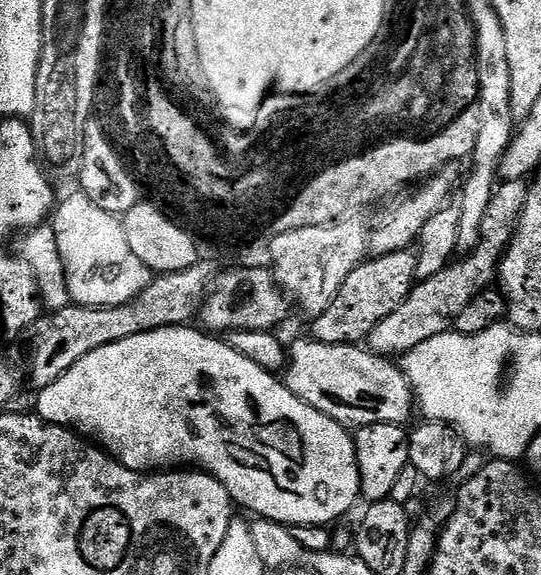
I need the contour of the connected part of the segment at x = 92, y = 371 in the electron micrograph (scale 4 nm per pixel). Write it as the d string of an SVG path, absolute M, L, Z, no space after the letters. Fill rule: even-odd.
M183 325L180 327L161 327L155 331L148 333L140 333L136 337L128 337L124 341L116 341L112 345L104 345L100 349L96 349L92 353L88 353L88 357L84 357L80 361L76 361L76 365L72 365L72 369L68 369L68 373L64 373L56 381L52 381L52 385L41 388L38 394L38 408L36 414L38 418L43 419L45 423L54 423L57 427L66 427L68 430L77 433L79 436L85 437L91 444L97 445L101 450L105 451L111 459L116 460L120 465L124 465L130 471L140 471L143 473L158 473L163 469L197 469L199 472L212 476L216 481L220 481L220 485L230 495L231 500L239 508L247 507L251 511L251 516L259 519L268 519L271 523L281 523L283 525L312 525L313 527L321 527L323 525L333 524L333 519L338 519L341 515L346 515L354 507L354 502L359 502L362 493L362 478L358 472L358 462L356 461L356 449L354 448L354 436L342 424L332 421L332 417L328 417L324 413L320 413L316 409L312 409L312 405L304 405L304 401L300 401L300 397L296 397L287 389L285 382L277 374L265 371L260 365L256 365L256 361L248 361L248 357L244 357L240 353L236 353L236 349L230 346L229 342L220 340L213 334L207 333L205 330L197 329L193 331L193 326Z

